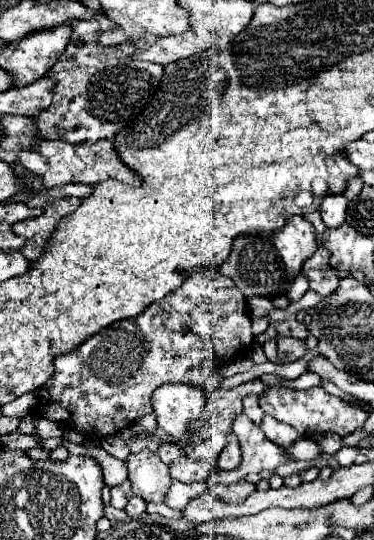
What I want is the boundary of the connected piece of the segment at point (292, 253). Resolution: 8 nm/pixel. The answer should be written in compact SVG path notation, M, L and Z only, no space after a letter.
M290 217L286 225L278 231L260 231L260 233L248 233L238 235L234 239L232 257L224 263L222 271L224 275L232 277L234 285L246 295L262 295L266 299L276 299L280 295L286 295L286 287L294 281L294 277L300 273L302 263L318 249L316 233L312 223L308 223L304 217Z

